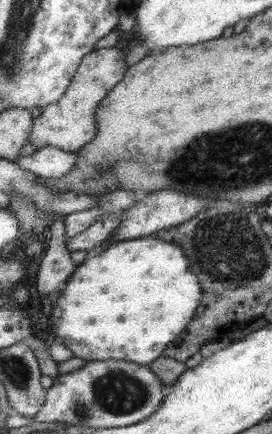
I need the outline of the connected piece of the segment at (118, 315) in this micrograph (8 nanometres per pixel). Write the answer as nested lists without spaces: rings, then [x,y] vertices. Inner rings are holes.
[[[144,236],[87,255],[64,289],[50,299],[49,332],[62,340],[72,356],[86,362],[116,359],[147,365],[186,329],[202,293],[180,247]]]

